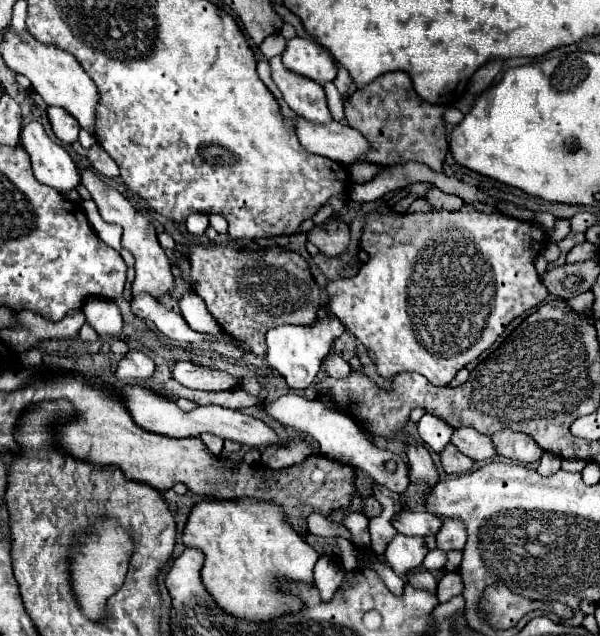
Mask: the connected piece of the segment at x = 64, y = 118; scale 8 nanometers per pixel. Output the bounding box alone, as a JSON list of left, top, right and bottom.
[48,108,80,144]

